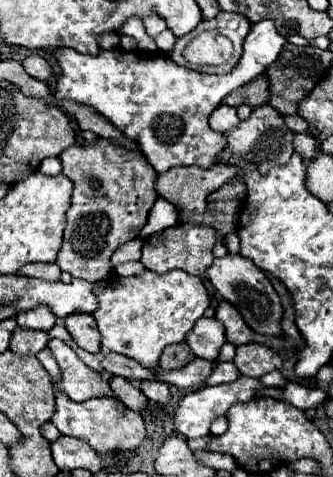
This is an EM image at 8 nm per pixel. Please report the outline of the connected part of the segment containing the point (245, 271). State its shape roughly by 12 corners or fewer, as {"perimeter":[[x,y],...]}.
{"perimeter":[[239,254],[207,278],[245,322],[281,334],[281,300],[267,274]]}

